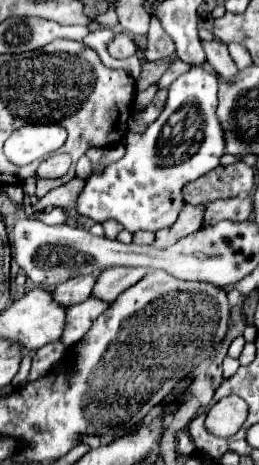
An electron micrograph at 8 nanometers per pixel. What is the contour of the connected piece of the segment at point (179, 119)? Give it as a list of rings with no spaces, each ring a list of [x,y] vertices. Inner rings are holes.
[[[192,66],[190,72],[176,78],[168,90],[168,100],[158,120],[152,122],[144,134],[128,132],[124,138],[126,144],[124,158],[106,166],[104,174],[92,174],[92,178],[86,182],[78,198],[80,216],[88,216],[94,222],[104,222],[112,218],[124,224],[128,232],[136,230],[156,232],[160,228],[172,226],[176,222],[180,206],[184,204],[180,188],[186,182],[196,180],[196,176],[214,170],[220,164],[220,158],[224,156],[224,132],[220,130],[220,120],[216,120],[216,104],[218,80],[216,74],[210,74],[204,66]]]

